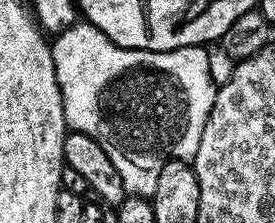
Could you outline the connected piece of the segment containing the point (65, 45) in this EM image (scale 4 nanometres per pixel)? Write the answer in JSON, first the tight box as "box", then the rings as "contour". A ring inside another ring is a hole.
{"box":[53,20,216,200],"contour":[[[85,20],[75,22],[53,39],[54,67],[62,93],[66,124],[73,132],[92,136],[92,140],[96,140],[96,144],[108,152],[108,160],[112,160],[116,172],[120,172],[120,180],[124,180],[127,195],[150,200],[156,192],[156,180],[160,180],[160,168],[171,160],[190,162],[200,148],[200,136],[204,136],[216,93],[208,50],[203,46],[185,46],[154,51],[125,49],[110,44],[107,45],[106,62],[114,69],[114,78],[118,82],[106,82],[102,75],[102,45],[102,34]],[[136,70],[142,74],[142,82],[130,82]]]}

